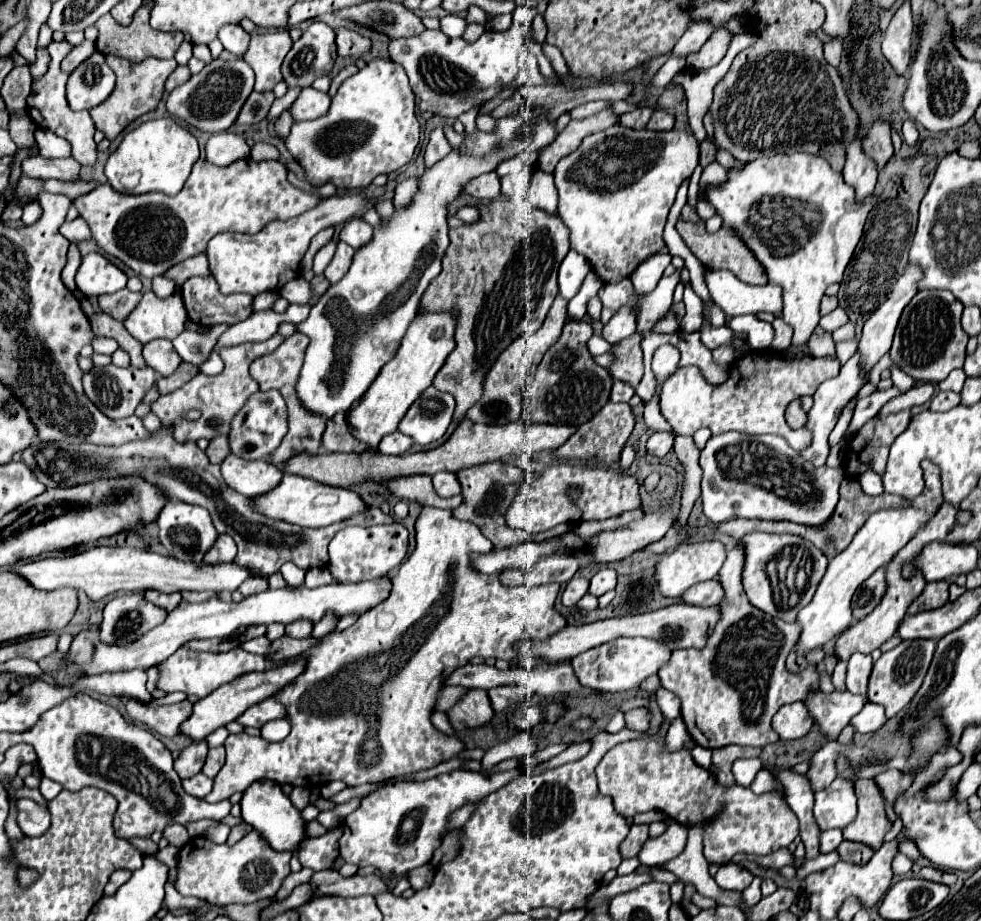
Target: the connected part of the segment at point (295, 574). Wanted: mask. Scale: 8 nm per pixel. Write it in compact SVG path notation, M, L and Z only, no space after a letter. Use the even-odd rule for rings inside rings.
M285 563L281 567L281 575L289 585L303 585L303 579L305 579L305 571L301 571L295 563Z

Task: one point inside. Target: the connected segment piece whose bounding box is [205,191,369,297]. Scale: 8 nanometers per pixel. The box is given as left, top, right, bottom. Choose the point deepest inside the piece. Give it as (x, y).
(265, 261)

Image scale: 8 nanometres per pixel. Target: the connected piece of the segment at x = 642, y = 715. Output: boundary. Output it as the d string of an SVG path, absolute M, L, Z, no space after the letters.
M649 707L631 709L625 713L625 721L627 721L627 729L645 733L649 729L649 723L651 723L651 711L649 711Z

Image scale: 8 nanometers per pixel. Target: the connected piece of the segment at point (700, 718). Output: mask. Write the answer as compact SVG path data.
M735 543L731 551L727 551L727 561L719 573L721 585L725 587L725 599L721 603L721 619L705 649L673 651L671 661L659 671L663 687L681 699L681 717L689 735L697 745L707 749L731 743L749 747L775 743L779 735L771 727L771 717L777 709L785 703L801 701L807 691L819 687L815 665L809 665L797 675L791 675L785 669L785 659L801 629L795 623L785 623L779 617L757 611L757 607L745 599L741 587L743 565L745 549L741 543Z

